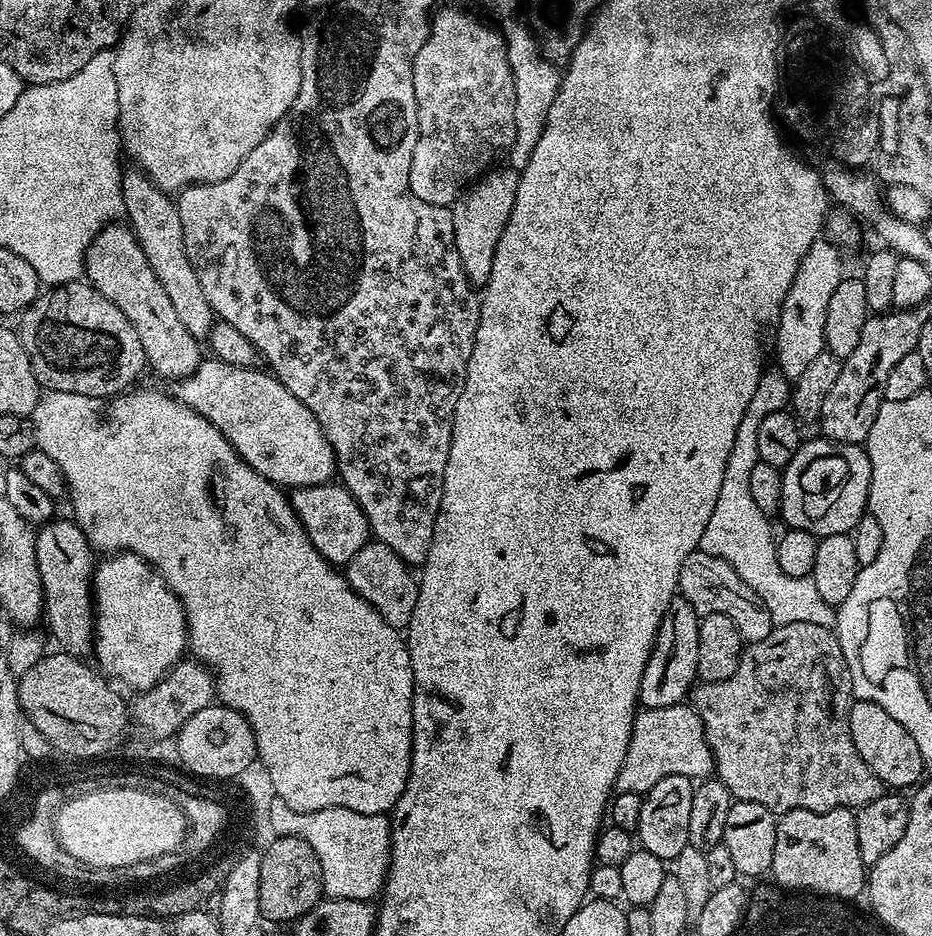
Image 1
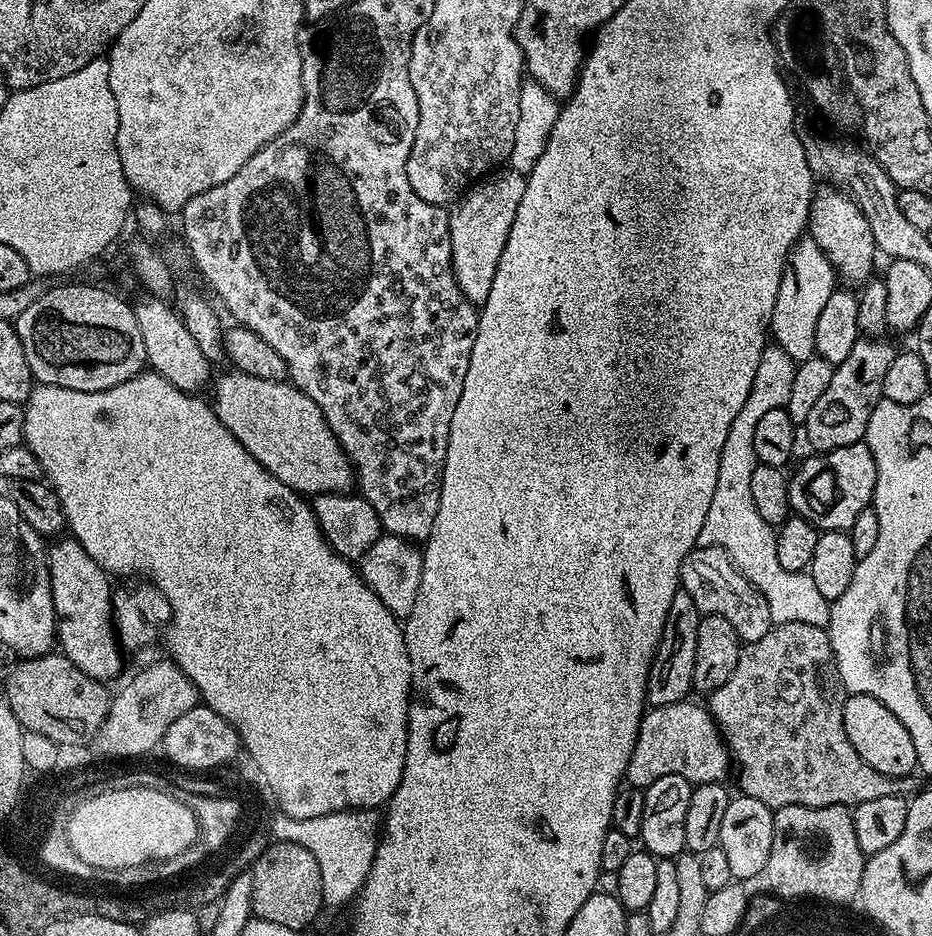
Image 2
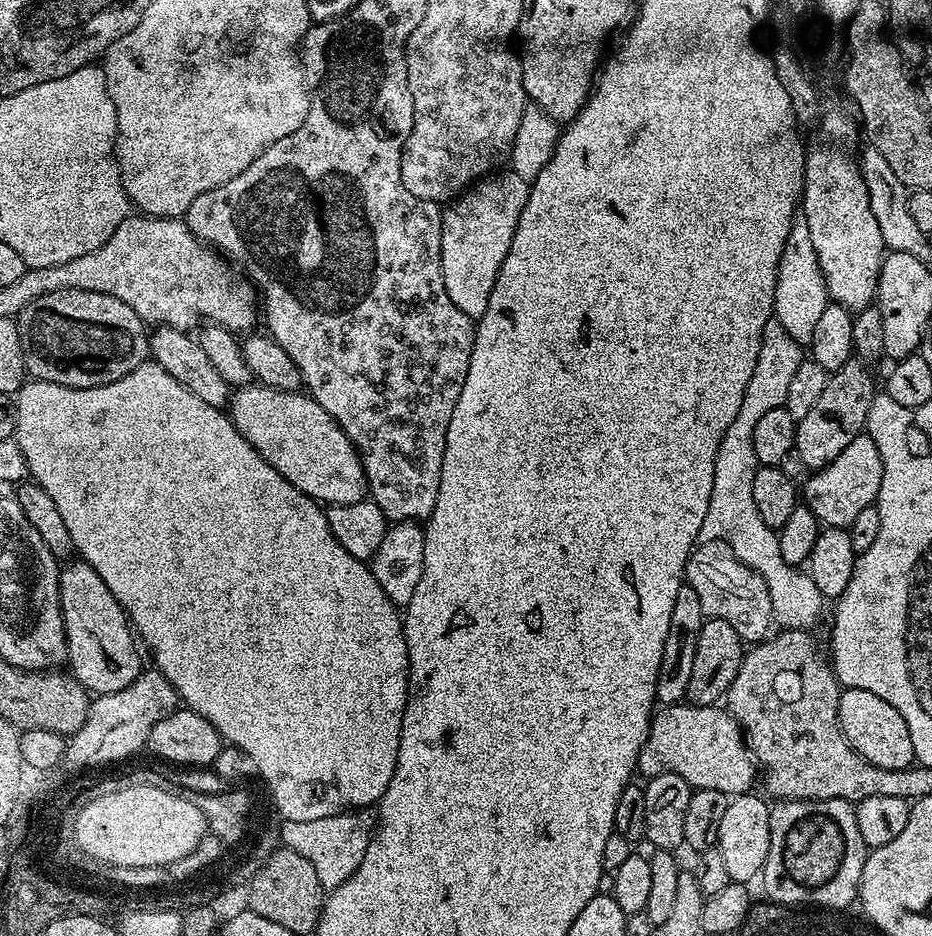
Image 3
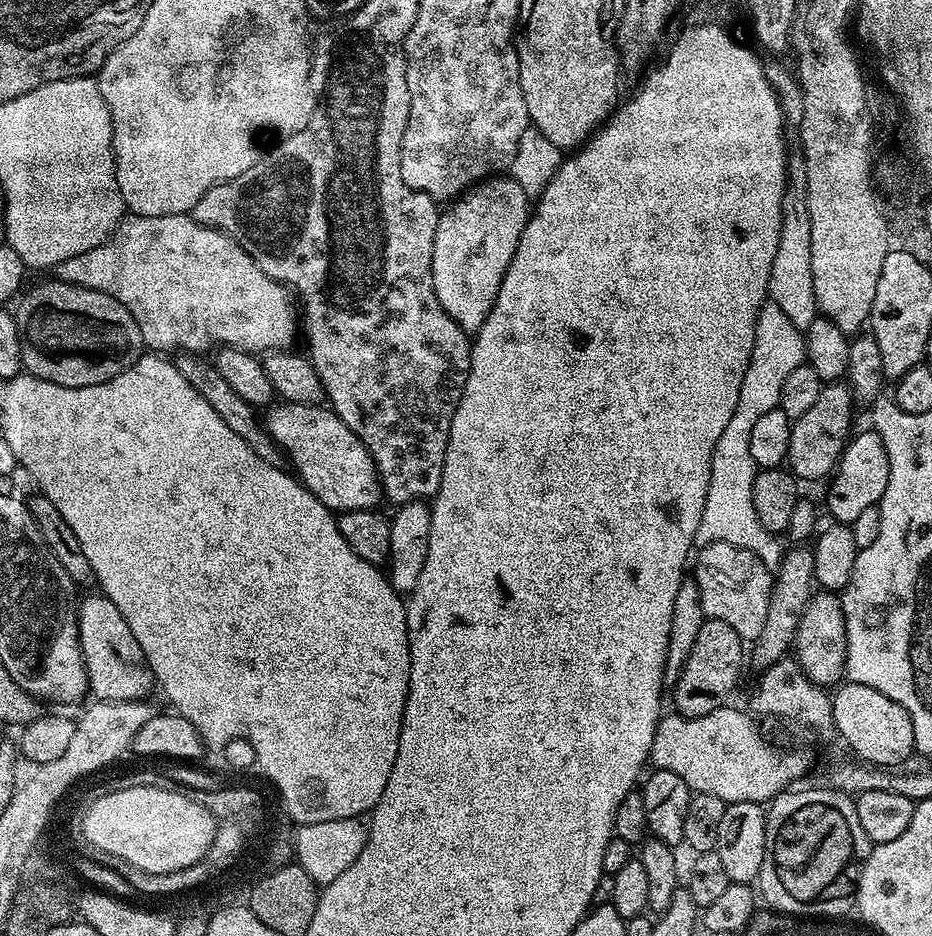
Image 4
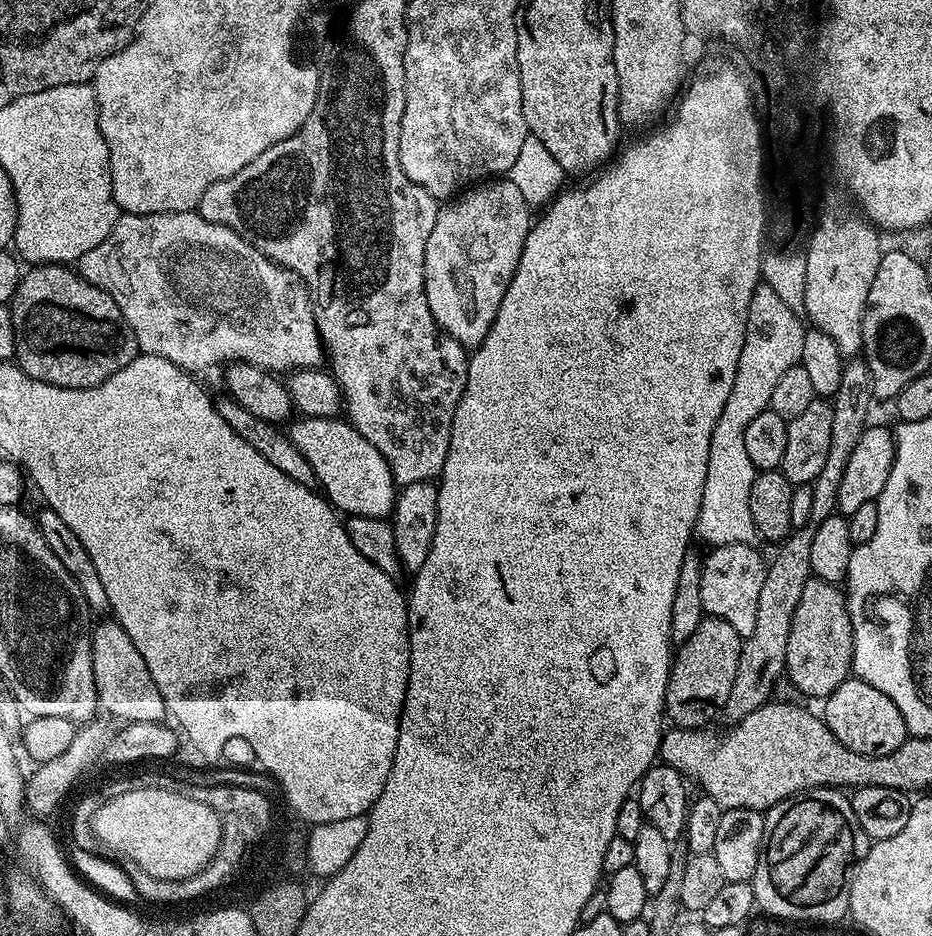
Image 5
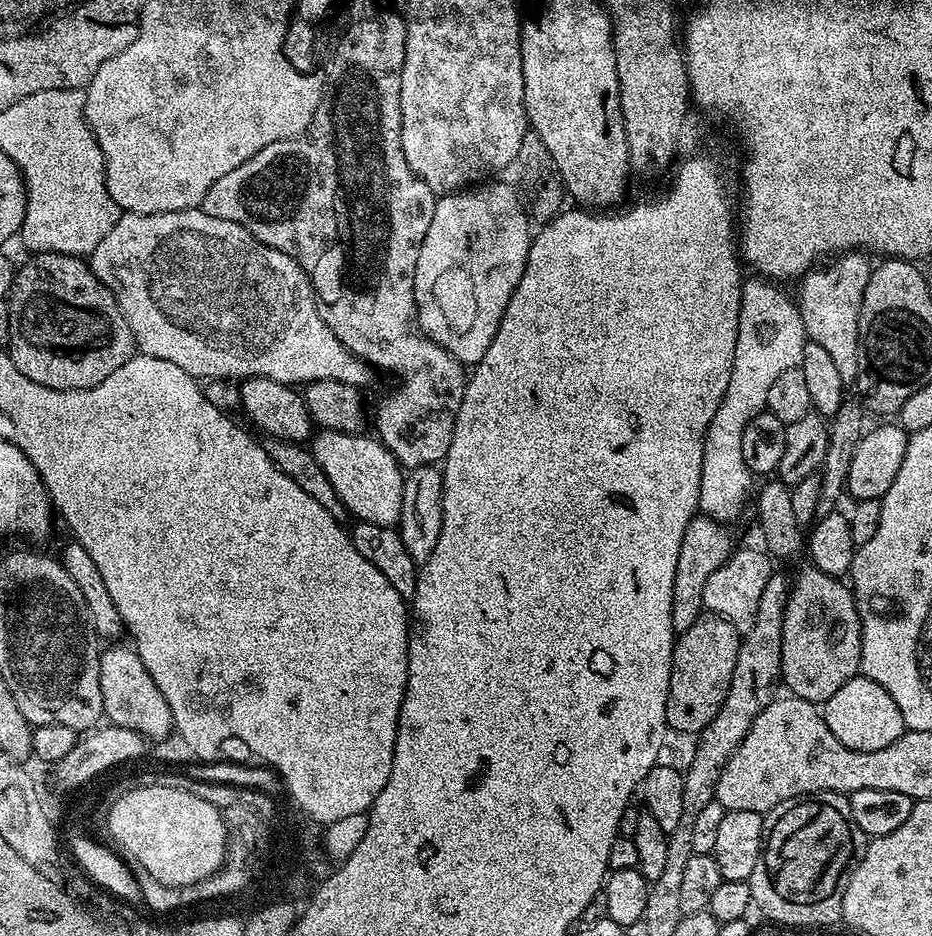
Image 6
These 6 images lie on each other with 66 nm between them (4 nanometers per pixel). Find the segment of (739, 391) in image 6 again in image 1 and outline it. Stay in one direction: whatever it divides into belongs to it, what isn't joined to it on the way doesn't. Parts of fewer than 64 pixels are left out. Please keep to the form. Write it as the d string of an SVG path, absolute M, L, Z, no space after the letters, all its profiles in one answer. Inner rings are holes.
M778 370L765 371L754 390L754 398L750 398L750 406L746 406L746 414L742 414L742 422L738 422L738 434L734 434L734 446L730 450L730 458L726 458L722 491L714 505L714 514L710 514L710 522L706 522L706 530L702 530L699 551L725 560L734 574L738 574L738 578L742 578L742 582L746 582L746 586L758 594L773 625L814 622L814 626L835 629L836 608L822 602L822 594L818 594L818 586L814 586L812 577L790 578L790 574L782 574L776 557L777 537L774 532L772 536L773 521L762 514L762 510L758 510L750 494L750 473L760 463L758 426L762 426L762 418L766 418L766 414L785 411L789 404L790 381Z

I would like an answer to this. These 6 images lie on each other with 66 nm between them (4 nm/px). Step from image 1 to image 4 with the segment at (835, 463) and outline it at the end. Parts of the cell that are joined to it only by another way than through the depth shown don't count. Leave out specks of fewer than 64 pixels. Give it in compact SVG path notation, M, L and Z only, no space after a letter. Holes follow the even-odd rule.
M875 430L867 431L857 431L849 439L844 453L840 455L840 463L830 477L832 485L828 488L828 512L837 524L851 526L858 514L877 507L886 490L886 482L890 482L890 458L886 454L886 446Z

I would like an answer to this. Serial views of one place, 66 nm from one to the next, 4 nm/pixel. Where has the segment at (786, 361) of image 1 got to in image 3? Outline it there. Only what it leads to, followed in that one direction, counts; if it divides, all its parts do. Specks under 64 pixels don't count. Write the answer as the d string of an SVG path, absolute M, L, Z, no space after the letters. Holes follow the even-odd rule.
M797 218L790 226L790 234L786 234L786 246L782 246L782 258L778 262L778 278L772 303L775 323L780 324L782 330L786 330L786 334L790 334L790 338L797 340L800 345L811 345L814 326L828 303L826 282L818 266L814 242L810 239L810 226L806 226L803 218Z

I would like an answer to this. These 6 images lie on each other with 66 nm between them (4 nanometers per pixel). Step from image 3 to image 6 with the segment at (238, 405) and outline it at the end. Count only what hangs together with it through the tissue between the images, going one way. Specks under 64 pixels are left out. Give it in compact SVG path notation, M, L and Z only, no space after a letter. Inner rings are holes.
M325 428L311 437L310 447L318 466L326 470L334 494L338 494L357 521L374 522L387 528L399 525L405 473L394 454L390 454L375 435L335 432Z

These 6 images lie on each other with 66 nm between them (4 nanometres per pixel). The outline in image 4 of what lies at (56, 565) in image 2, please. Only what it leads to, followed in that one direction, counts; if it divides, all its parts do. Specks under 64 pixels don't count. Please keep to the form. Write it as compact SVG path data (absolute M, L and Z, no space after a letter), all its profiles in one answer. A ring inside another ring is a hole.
M103 594L95 595L86 597L84 601L81 599L76 609L80 649L91 695L97 701L143 701L147 692L154 688L154 681L142 654L142 646L138 646L138 638L134 638L130 626L126 626L126 618L118 614L118 606L114 606L112 599Z

